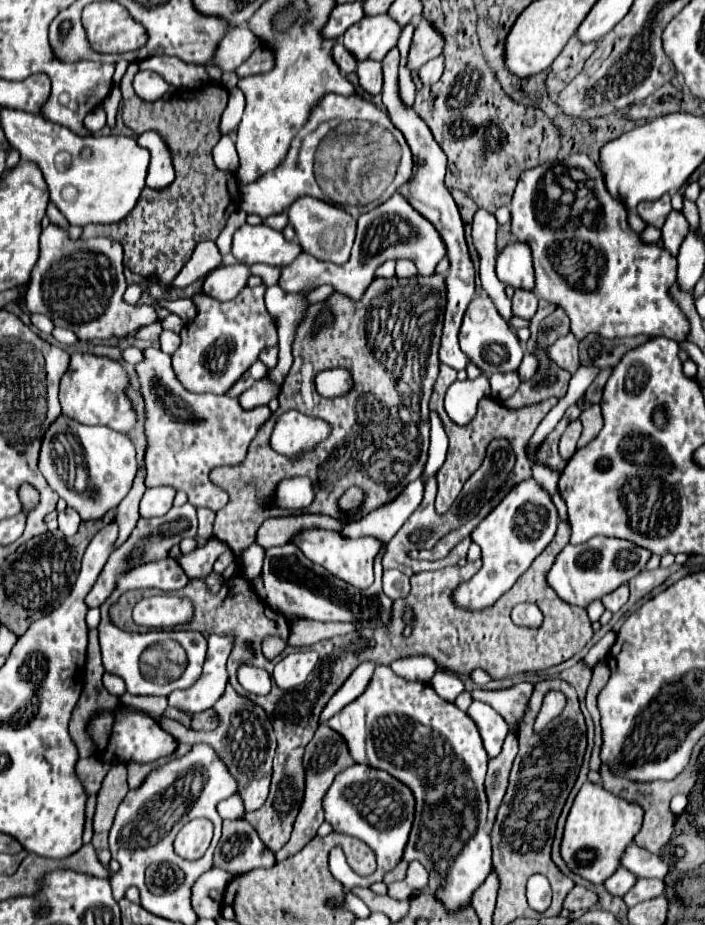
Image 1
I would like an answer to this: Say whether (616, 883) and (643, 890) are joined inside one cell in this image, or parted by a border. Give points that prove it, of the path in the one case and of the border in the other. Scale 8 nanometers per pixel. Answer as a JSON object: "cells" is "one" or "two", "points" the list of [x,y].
{"cells":"two","points":[[623,898],[635,886],[635,883],[637,883],[638,879]]}

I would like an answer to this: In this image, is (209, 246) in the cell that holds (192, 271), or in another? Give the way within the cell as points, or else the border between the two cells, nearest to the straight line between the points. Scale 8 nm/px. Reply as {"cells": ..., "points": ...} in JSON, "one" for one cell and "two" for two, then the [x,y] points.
{"cells":"one","points":[[199,258]]}

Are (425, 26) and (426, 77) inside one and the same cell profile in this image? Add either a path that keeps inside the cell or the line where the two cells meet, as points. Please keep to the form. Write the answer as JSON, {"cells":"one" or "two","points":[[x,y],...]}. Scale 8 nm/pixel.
{"cells":"two","points":[[418,71],[425,63],[427,63],[427,61],[430,61],[431,59],[434,59],[435,57],[439,57],[439,55],[442,55]]}

